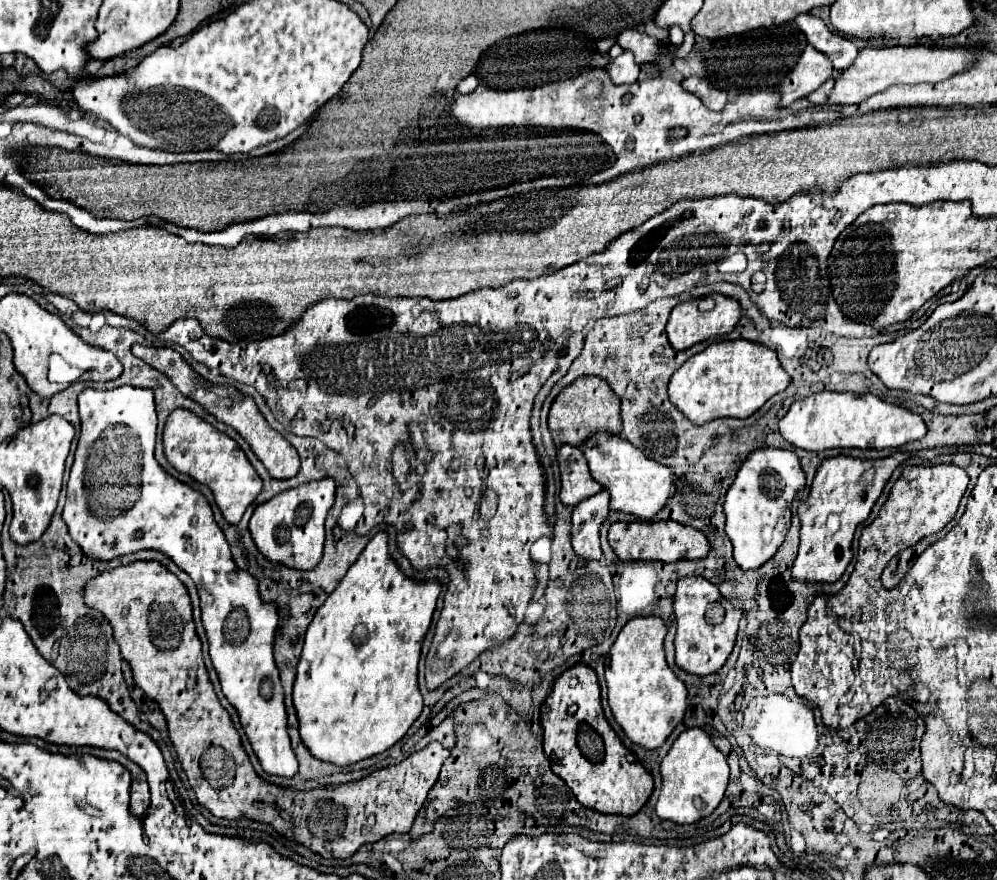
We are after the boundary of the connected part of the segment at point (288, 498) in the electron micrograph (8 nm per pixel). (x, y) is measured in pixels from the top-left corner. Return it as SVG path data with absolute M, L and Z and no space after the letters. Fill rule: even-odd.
M332 478L306 482L298 488L286 490L256 506L248 530L262 556L274 564L284 564L298 570L312 570L324 548L324 520L334 504L336 484Z

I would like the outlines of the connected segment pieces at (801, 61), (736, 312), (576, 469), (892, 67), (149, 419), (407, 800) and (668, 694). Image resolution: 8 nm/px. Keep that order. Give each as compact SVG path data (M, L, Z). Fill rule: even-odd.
M808 46L802 56L798 58L794 70L778 82L778 94L780 94L780 106L790 106L794 100L804 98L818 86L822 86L832 76L832 66L828 56Z
M722 294L712 296L716 306L712 312L700 312L698 300L678 304L668 320L668 342L674 350L686 350L710 336L730 334L740 320L740 304Z
M560 446L558 464L560 464L560 478L562 478L560 500L564 506L576 506L578 502L602 490L602 486L594 482L584 458L584 452L580 448Z
M912 46L912 48L862 48L856 60L842 70L842 74L834 80L834 88L828 94L832 104L856 104L862 102L892 84L920 84L920 82L942 82L974 62L974 48L928 48L928 46Z
M120 386L114 390L86 388L78 396L78 408L82 432L78 438L78 448L66 488L68 502L64 506L64 522L72 540L88 558L94 560L112 560L116 556L132 554L138 550L156 550L166 554L180 570L184 570L194 580L200 594L202 624L210 644L212 666L218 674L224 696L240 716L240 724L254 748L254 754L258 756L266 774L286 778L296 776L298 760L294 750L290 748L290 738L286 732L284 694L272 650L278 626L276 606L262 602L256 578L234 566L230 546L214 520L208 500L198 490L172 478L156 462L156 404L152 390L134 386Z
M132 562L128 566L118 566L114 570L102 572L90 582L86 582L84 590L84 602L92 610L104 614L104 618L110 622L114 628L114 640L120 646L122 658L130 664L132 676L138 688L144 690L146 696L150 696L154 702L158 702L166 722L168 722L168 732L170 740L176 748L178 760L190 780L192 790L196 792L198 802L208 808L216 818L224 820L234 820L240 816L252 818L256 822L266 822L274 826L274 830L288 840L294 840L308 850L320 854L322 858L350 858L362 844L368 842L378 842L380 838L386 838L394 832L410 832L418 810L424 806L426 796L430 788L436 784L440 776L440 768L444 760L450 756L450 750L444 748L440 742L428 744L424 750L408 756L400 764L376 770L374 774L350 782L350 784L340 784L328 786L328 788L316 788L310 792L298 792L290 788L280 788L276 784L270 784L262 780L250 760L248 754L242 748L240 736L230 720L230 714L222 708L218 700L210 702L198 702L196 696L186 686L188 680L188 668L192 664L198 664L198 668L204 668L202 662L202 644L196 634L194 622L192 622L192 606L190 606L190 596L186 586L162 564L158 562Z
M638 616L618 634L606 662L608 702L614 720L626 736L646 750L660 748L672 730L682 722L688 708L688 690L680 678L668 668L664 658L666 624L658 616Z

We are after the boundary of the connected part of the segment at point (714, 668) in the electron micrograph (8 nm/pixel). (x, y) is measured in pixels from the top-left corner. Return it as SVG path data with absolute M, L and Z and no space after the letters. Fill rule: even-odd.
M684 576L678 580L678 588L674 594L674 614L676 614L676 622L678 622L678 630L676 630L676 638L674 638L676 664L682 670L696 674L696 676L708 676L708 674L718 672L734 648L742 610L736 610L710 580L706 580L702 576ZM710 602L720 602L726 610L724 622L718 626L710 626L704 620L704 610Z

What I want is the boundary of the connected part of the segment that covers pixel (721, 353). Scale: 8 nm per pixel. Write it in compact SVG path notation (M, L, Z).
M732 340L732 342L710 344L700 354L688 358L684 362L684 366L678 368L672 374L672 380L670 380L670 386L668 386L668 396L670 396L670 402L690 422L694 422L694 424L706 424L710 420L726 418L726 416L730 416L730 418L748 418L756 410L760 410L766 404L766 400L770 400L774 394L786 390L790 382L792 380L786 374L786 370L780 366L778 356L776 356L774 350L770 350L766 346L758 346L754 342L746 342L746 340Z

